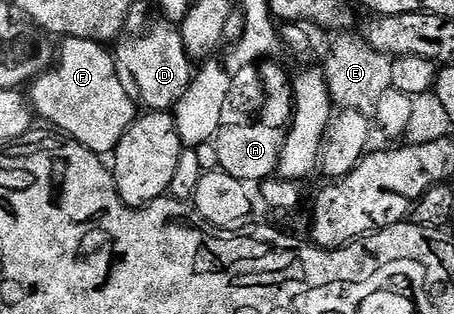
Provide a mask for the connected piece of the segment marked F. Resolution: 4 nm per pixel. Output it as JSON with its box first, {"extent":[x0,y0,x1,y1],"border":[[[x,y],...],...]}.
{"extent":[28,38,136,154],"border":[[[73,38],[67,39],[63,44],[66,45],[60,48],[56,66],[43,72],[29,85],[29,88],[31,88],[30,92],[28,91],[28,99],[33,111],[41,119],[43,116],[48,123],[55,124],[62,132],[67,132],[70,135],[67,137],[71,141],[80,143],[93,152],[106,154],[110,147],[111,151],[116,142],[125,137],[126,131],[134,123],[136,119],[134,100],[126,93],[126,88],[122,85],[123,77],[120,75],[119,66],[112,55],[111,49],[106,49],[109,47],[103,46],[96,40],[76,40]]]}

